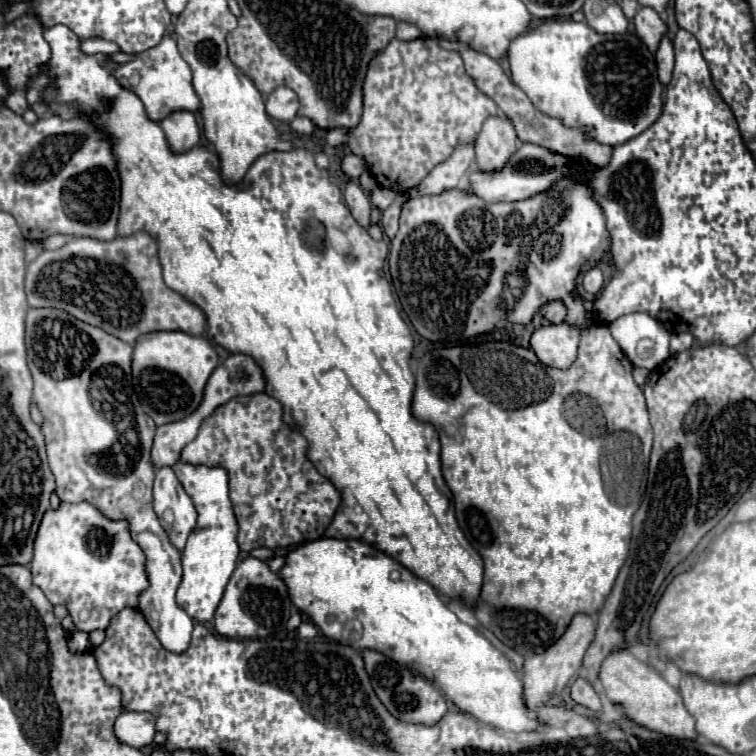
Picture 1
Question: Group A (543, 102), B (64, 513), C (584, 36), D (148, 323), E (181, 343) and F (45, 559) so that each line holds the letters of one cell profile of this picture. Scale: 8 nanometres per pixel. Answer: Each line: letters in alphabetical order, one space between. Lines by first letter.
A C
B F
D
E

